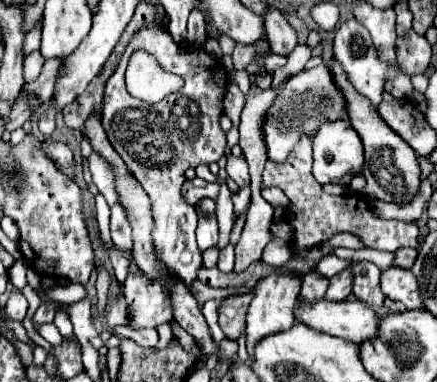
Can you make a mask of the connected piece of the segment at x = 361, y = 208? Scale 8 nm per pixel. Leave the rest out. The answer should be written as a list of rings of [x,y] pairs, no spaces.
[[[301,135],[299,145],[291,151],[291,155],[279,165],[273,161],[265,163],[263,169],[263,181],[261,187],[279,187],[287,199],[289,207],[285,213],[285,221],[293,227],[293,241],[295,247],[299,249],[311,249],[327,239],[331,239],[337,233],[351,233],[357,237],[363,237],[363,245],[369,249],[379,249],[379,251],[391,251],[395,253],[401,247],[417,247],[417,237],[419,237],[419,227],[415,223],[405,223],[405,221],[383,221],[373,215],[367,203],[355,201],[353,197],[363,197],[363,195],[329,195],[323,191],[321,185],[317,185],[315,177],[311,175],[311,135]]]

